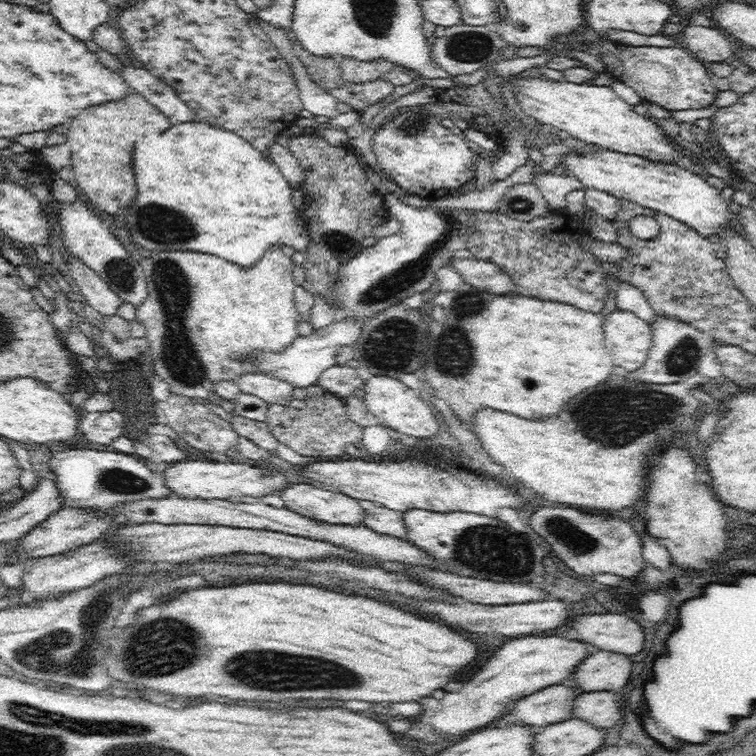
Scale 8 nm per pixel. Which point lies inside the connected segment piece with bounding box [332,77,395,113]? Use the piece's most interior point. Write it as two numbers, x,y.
359,96

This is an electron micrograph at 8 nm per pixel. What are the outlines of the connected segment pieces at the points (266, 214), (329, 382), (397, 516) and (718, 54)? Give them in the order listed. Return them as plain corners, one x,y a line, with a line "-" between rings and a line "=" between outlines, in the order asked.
198,121
181,122
180,124
171,125
166,132
149,133
144,138
138,140
134,146
134,156
132,156
134,163
134,176
136,177
136,184
138,184
138,196
134,200
132,208
126,214
130,232
132,232
132,241
136,245
152,252
154,251
190,251
190,252
204,252
204,254
216,254
228,262
238,264
244,269
254,266
266,251
270,251
273,247
282,249
282,246
290,246
295,251
305,252
310,245
310,232
306,227
305,218
302,211
298,211
292,203
292,188
280,168
272,161
271,157
266,157
262,151
254,148
244,138
234,134
234,132
=
336,364
327,368
319,376
316,384
344,399
346,396
352,396
356,390
363,389
366,380
358,375
356,369
=
358,500
365,510
363,525
376,534
389,534
392,538
406,538
407,528
403,521
404,512
390,510
369,500
=
687,26
684,42
688,44
687,52
705,63
727,62
735,57
735,48
719,27

